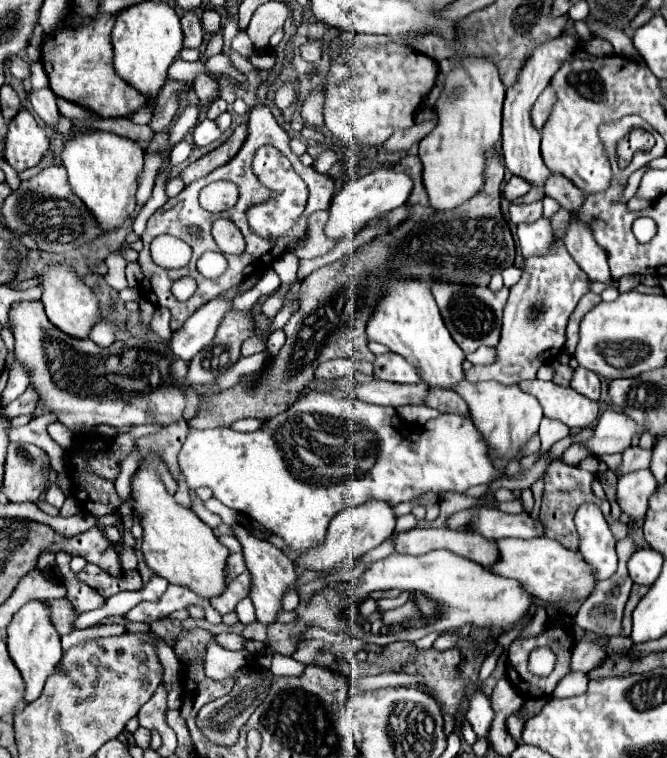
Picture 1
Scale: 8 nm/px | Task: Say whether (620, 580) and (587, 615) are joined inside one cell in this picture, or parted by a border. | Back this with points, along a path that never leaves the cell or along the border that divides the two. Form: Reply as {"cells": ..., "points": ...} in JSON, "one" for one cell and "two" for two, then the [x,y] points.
{"cells":"one","points":[[598,592],[585,613]]}

